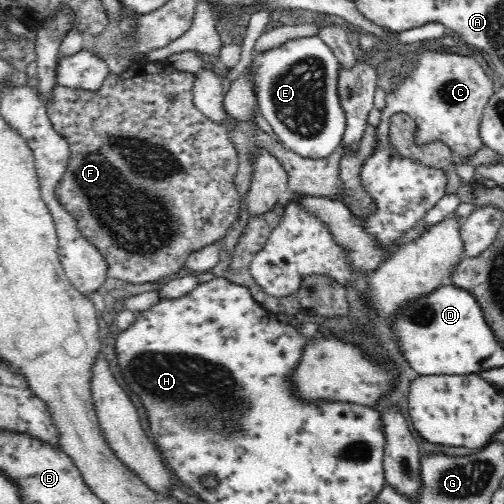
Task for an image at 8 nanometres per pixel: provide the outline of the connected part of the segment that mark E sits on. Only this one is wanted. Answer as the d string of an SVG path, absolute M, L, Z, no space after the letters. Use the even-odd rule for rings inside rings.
M318 35L295 38L285 42L278 48L267 50L265 53L253 58L253 70L255 70L255 73L253 74L253 82L257 85L255 93L257 94L259 110L261 111L262 116L264 116L264 118L268 121L268 124L272 126L276 136L284 142L283 146L289 148L289 150L294 153L299 154L301 157L309 159L323 159L330 156L330 154L332 154L336 149L339 149L346 128L345 112L342 108L338 94L340 65L338 63L338 59L332 52L332 49L330 49L330 47L328 47L328 45L326 45L326 43L324 43Z

